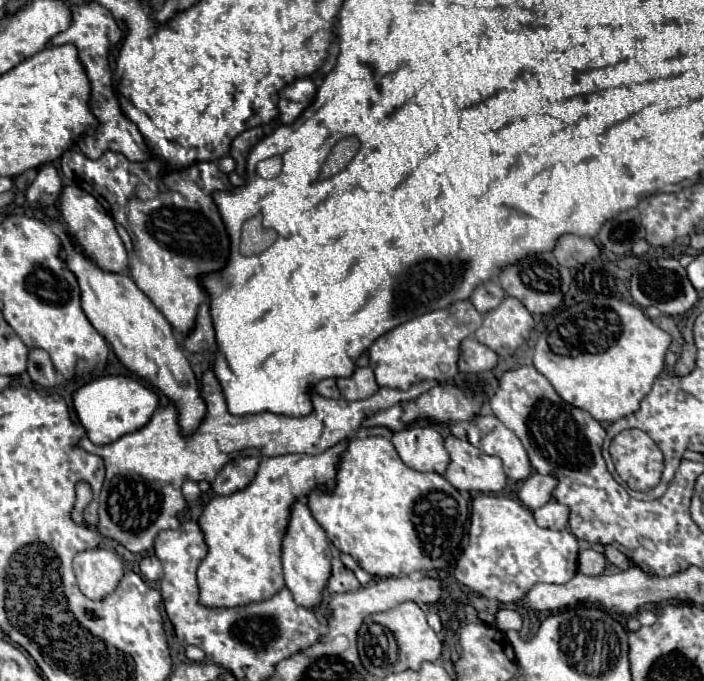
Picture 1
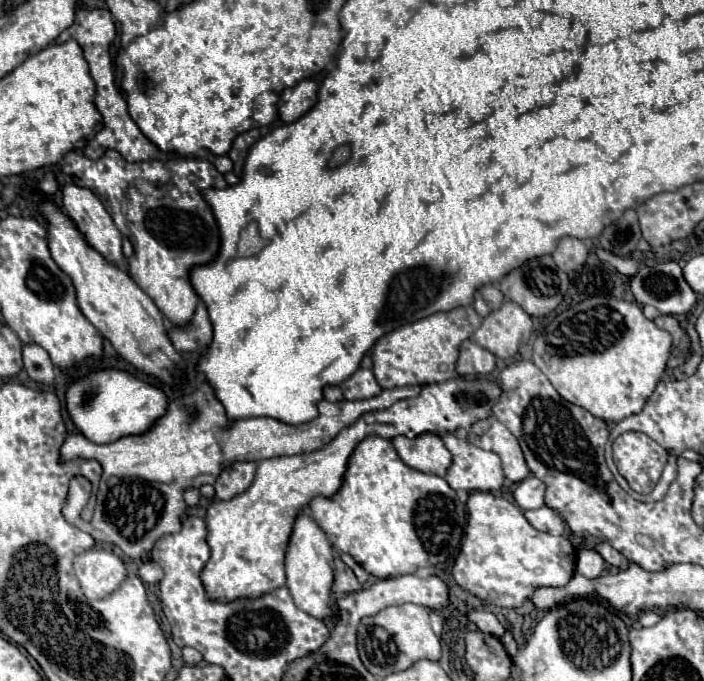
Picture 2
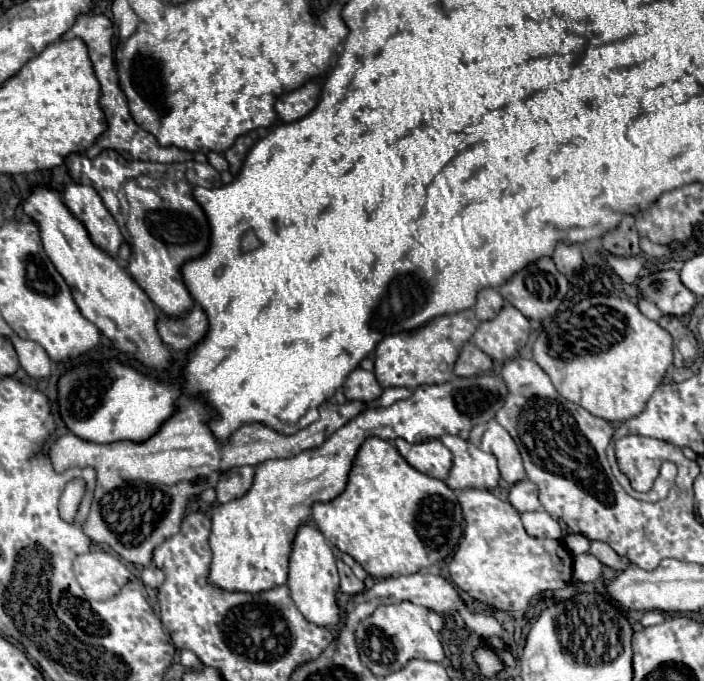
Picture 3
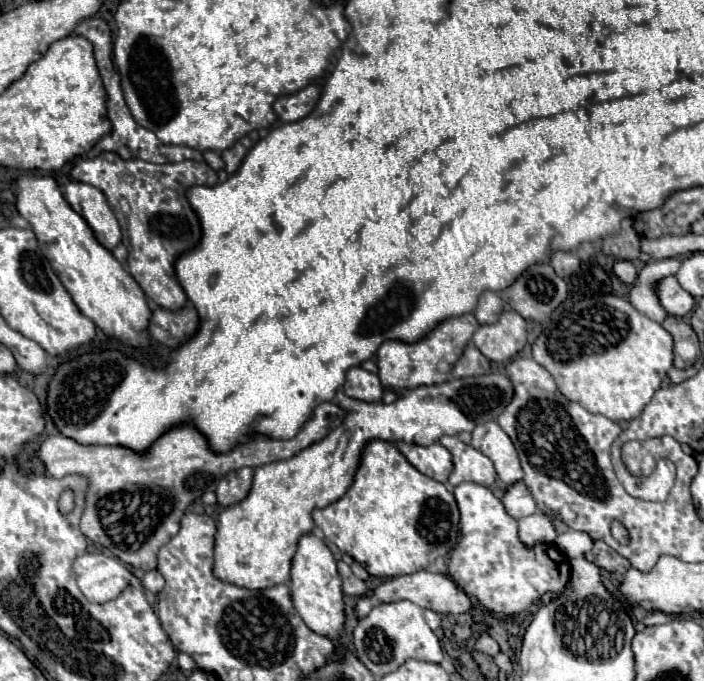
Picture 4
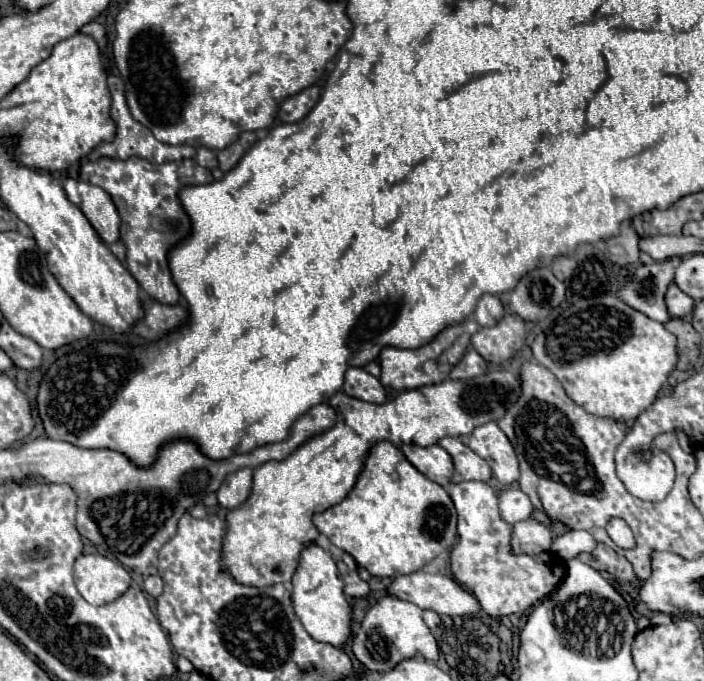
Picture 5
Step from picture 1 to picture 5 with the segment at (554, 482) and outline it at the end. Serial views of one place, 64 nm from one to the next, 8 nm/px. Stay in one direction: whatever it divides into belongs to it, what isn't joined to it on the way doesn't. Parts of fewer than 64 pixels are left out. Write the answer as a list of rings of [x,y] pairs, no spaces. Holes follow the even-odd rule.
[[[512,486],[500,494],[500,514],[506,522],[516,524],[520,520],[530,518],[532,512],[534,512],[534,506],[530,498],[526,498],[526,494],[518,490],[518,486]]]

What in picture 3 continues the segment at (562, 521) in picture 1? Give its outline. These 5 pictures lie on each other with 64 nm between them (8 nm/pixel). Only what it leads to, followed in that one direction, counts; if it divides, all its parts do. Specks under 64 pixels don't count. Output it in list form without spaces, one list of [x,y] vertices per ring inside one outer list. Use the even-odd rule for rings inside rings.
[[[536,510],[536,512],[526,512],[522,514],[522,522],[526,526],[526,532],[532,536],[546,536],[546,538],[562,538],[562,528],[560,524],[546,514],[546,510]]]

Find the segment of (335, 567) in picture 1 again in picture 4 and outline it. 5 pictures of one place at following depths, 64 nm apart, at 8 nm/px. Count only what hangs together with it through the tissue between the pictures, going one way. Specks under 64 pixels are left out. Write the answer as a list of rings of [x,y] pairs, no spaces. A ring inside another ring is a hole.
[[[342,560],[338,562],[338,572],[340,572],[340,576],[342,576],[342,590],[344,590],[344,594],[348,594],[348,596],[364,596],[366,594],[366,584],[360,580],[360,578],[356,578],[354,574],[352,574],[352,570],[350,570],[350,566],[346,566]]]

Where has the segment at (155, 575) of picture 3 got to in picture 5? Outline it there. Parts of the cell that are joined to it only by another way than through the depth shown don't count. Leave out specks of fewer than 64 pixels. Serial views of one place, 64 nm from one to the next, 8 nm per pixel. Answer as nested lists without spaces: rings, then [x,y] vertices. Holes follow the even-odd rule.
[[[146,576],[144,578],[144,592],[158,598],[162,594],[162,578],[160,576]]]

